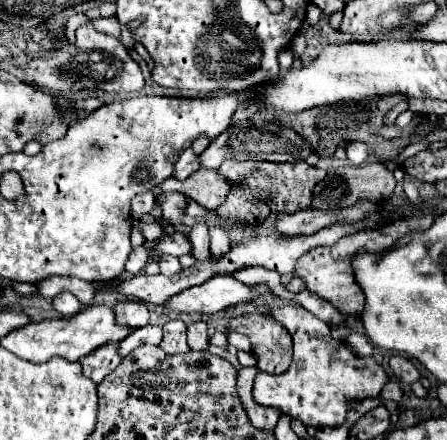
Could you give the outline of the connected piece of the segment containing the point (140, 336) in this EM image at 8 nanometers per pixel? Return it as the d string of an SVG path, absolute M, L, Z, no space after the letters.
M145 325L141 329L135 329L127 339L123 339L117 347L121 357L127 357L131 349L139 345L159 345L161 343L161 327L157 325Z

